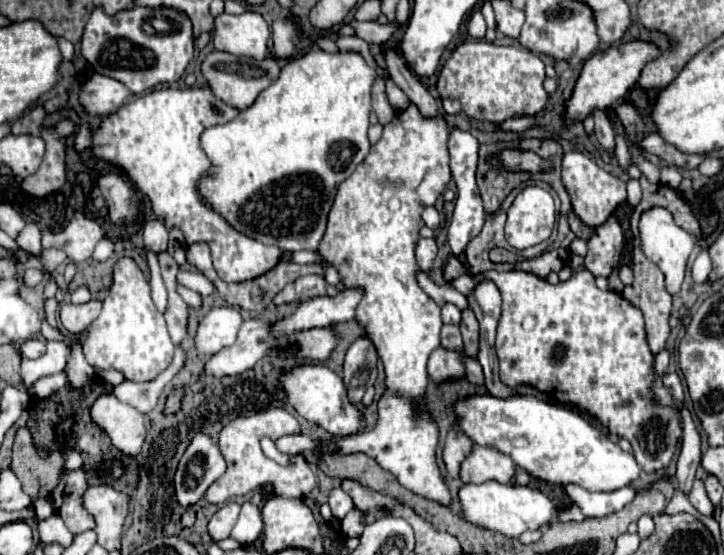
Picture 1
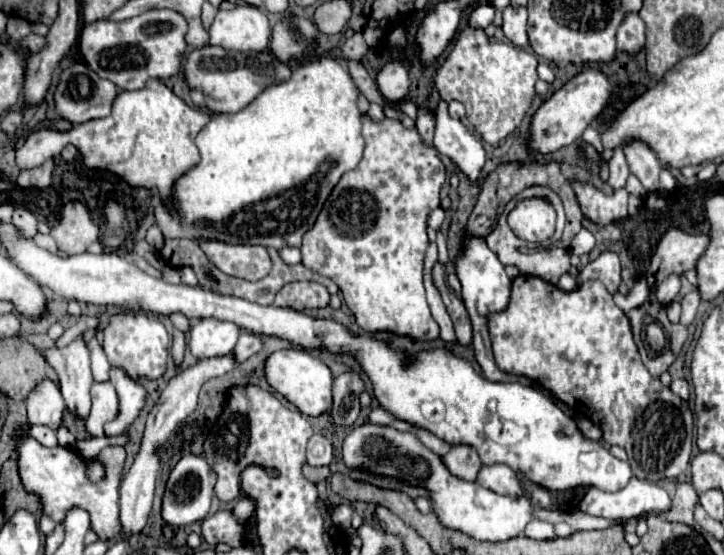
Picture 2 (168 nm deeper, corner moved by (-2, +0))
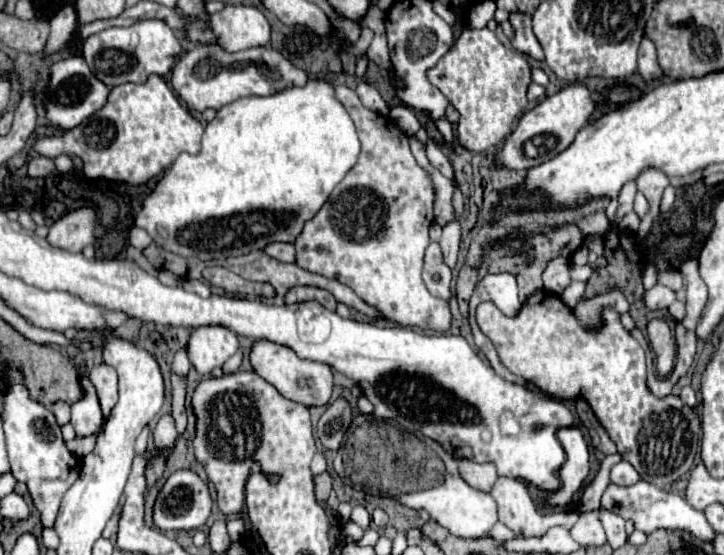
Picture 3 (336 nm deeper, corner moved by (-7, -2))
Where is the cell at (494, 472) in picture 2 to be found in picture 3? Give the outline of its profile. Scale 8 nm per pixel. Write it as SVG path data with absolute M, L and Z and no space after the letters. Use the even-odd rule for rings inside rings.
M498 478L490 494L498 504L498 520L524 538L540 538L554 526L572 528L578 520L576 512L542 516L528 496L526 484L516 478Z

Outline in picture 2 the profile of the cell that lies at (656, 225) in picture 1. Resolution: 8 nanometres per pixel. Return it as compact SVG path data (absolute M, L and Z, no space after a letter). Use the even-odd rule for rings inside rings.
M671 274L671 276L667 276L667 278L661 282L661 286L659 286L659 290L657 290L657 298L659 298L663 304L669 304L669 302L675 300L675 296L679 294L679 290L681 290L681 274Z

